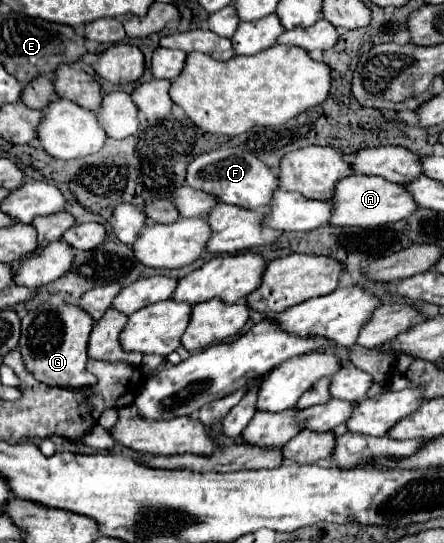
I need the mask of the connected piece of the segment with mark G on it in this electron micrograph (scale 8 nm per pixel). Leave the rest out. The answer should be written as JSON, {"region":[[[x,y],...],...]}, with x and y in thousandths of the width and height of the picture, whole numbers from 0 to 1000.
{"region":[[[104,560],[86,564],[77,575],[63,575],[50,586],[50,615],[41,630],[41,645],[50,652],[54,674],[72,692],[99,707],[185,718],[216,707],[216,696],[194,681],[194,637],[198,611],[207,611],[212,589],[176,564],[149,560],[131,567],[108,567]]]}

